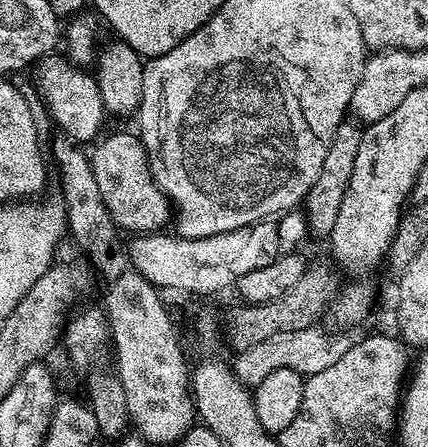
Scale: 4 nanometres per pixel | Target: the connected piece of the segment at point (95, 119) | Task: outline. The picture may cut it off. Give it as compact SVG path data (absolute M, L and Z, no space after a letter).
M49 54L35 65L36 88L41 96L39 99L46 107L47 113L50 116L52 114L53 120L64 131L61 133L67 139L84 146L87 145L87 140L95 141L101 135L100 127L106 119L102 90L98 90L98 82L91 71L73 64L63 55L56 55Z

